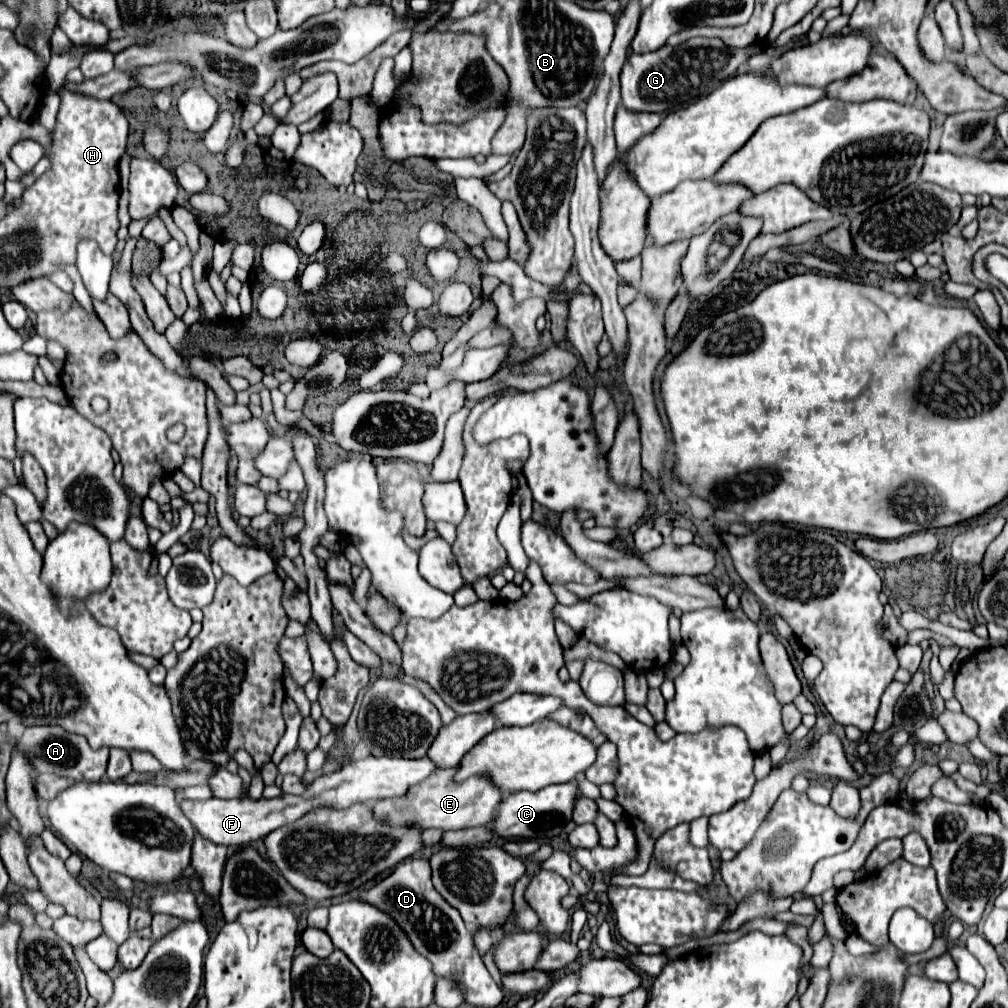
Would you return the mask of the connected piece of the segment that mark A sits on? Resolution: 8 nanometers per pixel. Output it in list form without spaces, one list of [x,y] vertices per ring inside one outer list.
[[[31,726],[31,728],[25,728],[25,732],[19,738],[15,750],[21,752],[29,760],[29,764],[33,766],[33,770],[37,774],[49,772],[49,774],[71,778],[71,780],[101,780],[105,776],[107,760],[109,760],[109,748],[93,750],[87,744],[85,736],[71,734],[71,732],[67,732],[65,728],[59,728],[59,726]]]

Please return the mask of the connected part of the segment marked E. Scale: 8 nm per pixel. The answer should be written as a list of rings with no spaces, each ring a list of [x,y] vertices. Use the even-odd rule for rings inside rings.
[[[447,768],[433,772],[421,784],[409,788],[407,796],[377,800],[373,806],[375,816],[387,816],[393,824],[419,824],[423,828],[443,828],[443,830],[461,830],[471,826],[487,826],[495,820],[499,800],[503,800],[503,792],[495,788],[495,782],[489,776],[469,776],[463,782],[455,782],[453,776],[459,768]]]

